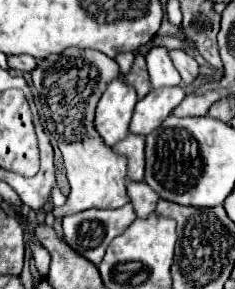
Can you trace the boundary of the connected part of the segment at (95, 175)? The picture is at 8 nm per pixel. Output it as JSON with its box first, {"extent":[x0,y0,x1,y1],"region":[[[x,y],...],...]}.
{"extent":[31,48,129,216],"region":[[[67,48],[63,54],[53,54],[41,62],[31,72],[33,86],[39,92],[39,100],[49,110],[51,134],[63,154],[67,180],[71,192],[63,208],[55,208],[55,216],[65,216],[89,208],[121,208],[129,202],[125,176],[127,160],[115,154],[115,150],[103,144],[103,138],[95,130],[93,114],[95,106],[105,92],[111,78],[119,78],[119,66],[113,58],[97,50],[77,50]]]}

